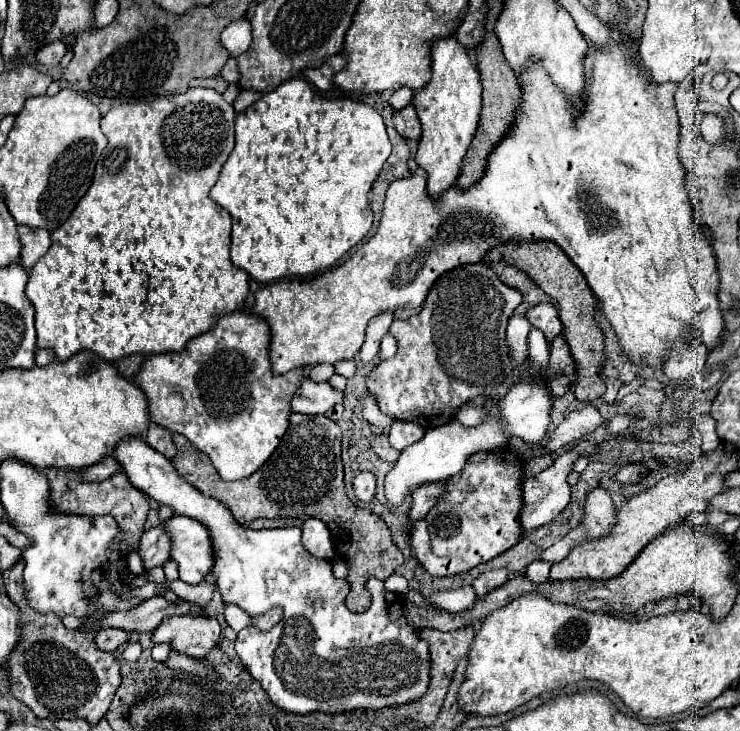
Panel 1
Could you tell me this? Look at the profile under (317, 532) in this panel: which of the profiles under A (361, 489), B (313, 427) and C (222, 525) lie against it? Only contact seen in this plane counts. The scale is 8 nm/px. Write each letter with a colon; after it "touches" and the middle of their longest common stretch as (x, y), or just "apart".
A: apart
B: touches (328, 530)
C: touches (308, 551)

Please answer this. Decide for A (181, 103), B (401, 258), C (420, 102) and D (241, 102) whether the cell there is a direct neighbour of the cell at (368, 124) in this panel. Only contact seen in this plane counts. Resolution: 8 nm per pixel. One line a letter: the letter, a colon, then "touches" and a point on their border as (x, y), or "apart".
A: touches (224, 208)
B: touches (287, 277)
C: apart
D: touches (249, 106)

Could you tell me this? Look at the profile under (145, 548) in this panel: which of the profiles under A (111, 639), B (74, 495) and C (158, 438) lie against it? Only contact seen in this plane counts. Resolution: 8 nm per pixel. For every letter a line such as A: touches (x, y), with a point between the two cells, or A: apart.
A: apart
B: touches (139, 540)
C: apart

